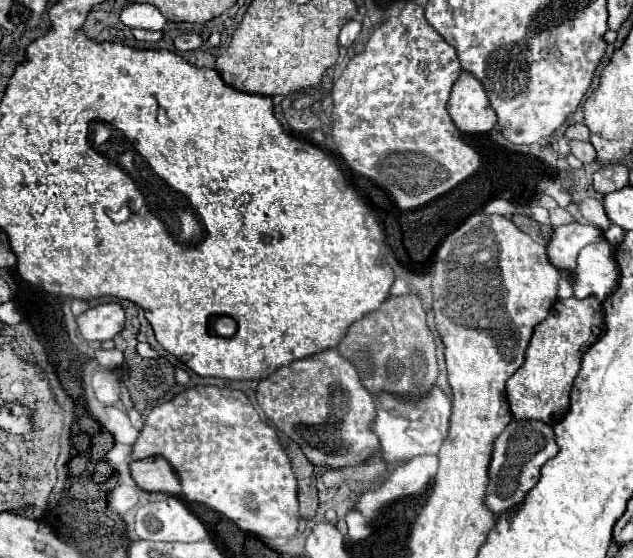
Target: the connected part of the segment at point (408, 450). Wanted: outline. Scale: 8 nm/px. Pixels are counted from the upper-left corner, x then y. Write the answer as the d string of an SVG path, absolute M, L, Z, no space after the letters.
M434 386L422 400L402 400L398 396L382 392L376 398L376 408L378 416L372 424L372 430L380 438L386 462L406 462L418 454L438 454L448 434L452 410L450 398L438 386Z

